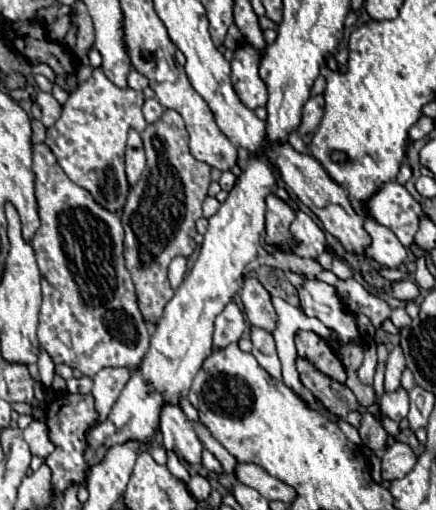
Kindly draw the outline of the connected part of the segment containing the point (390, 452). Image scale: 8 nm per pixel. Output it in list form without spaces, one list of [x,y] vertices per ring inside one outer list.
[[[395,441],[385,449],[381,461],[383,461],[383,481],[393,481],[405,477],[413,469],[417,455],[411,451],[407,443]]]

